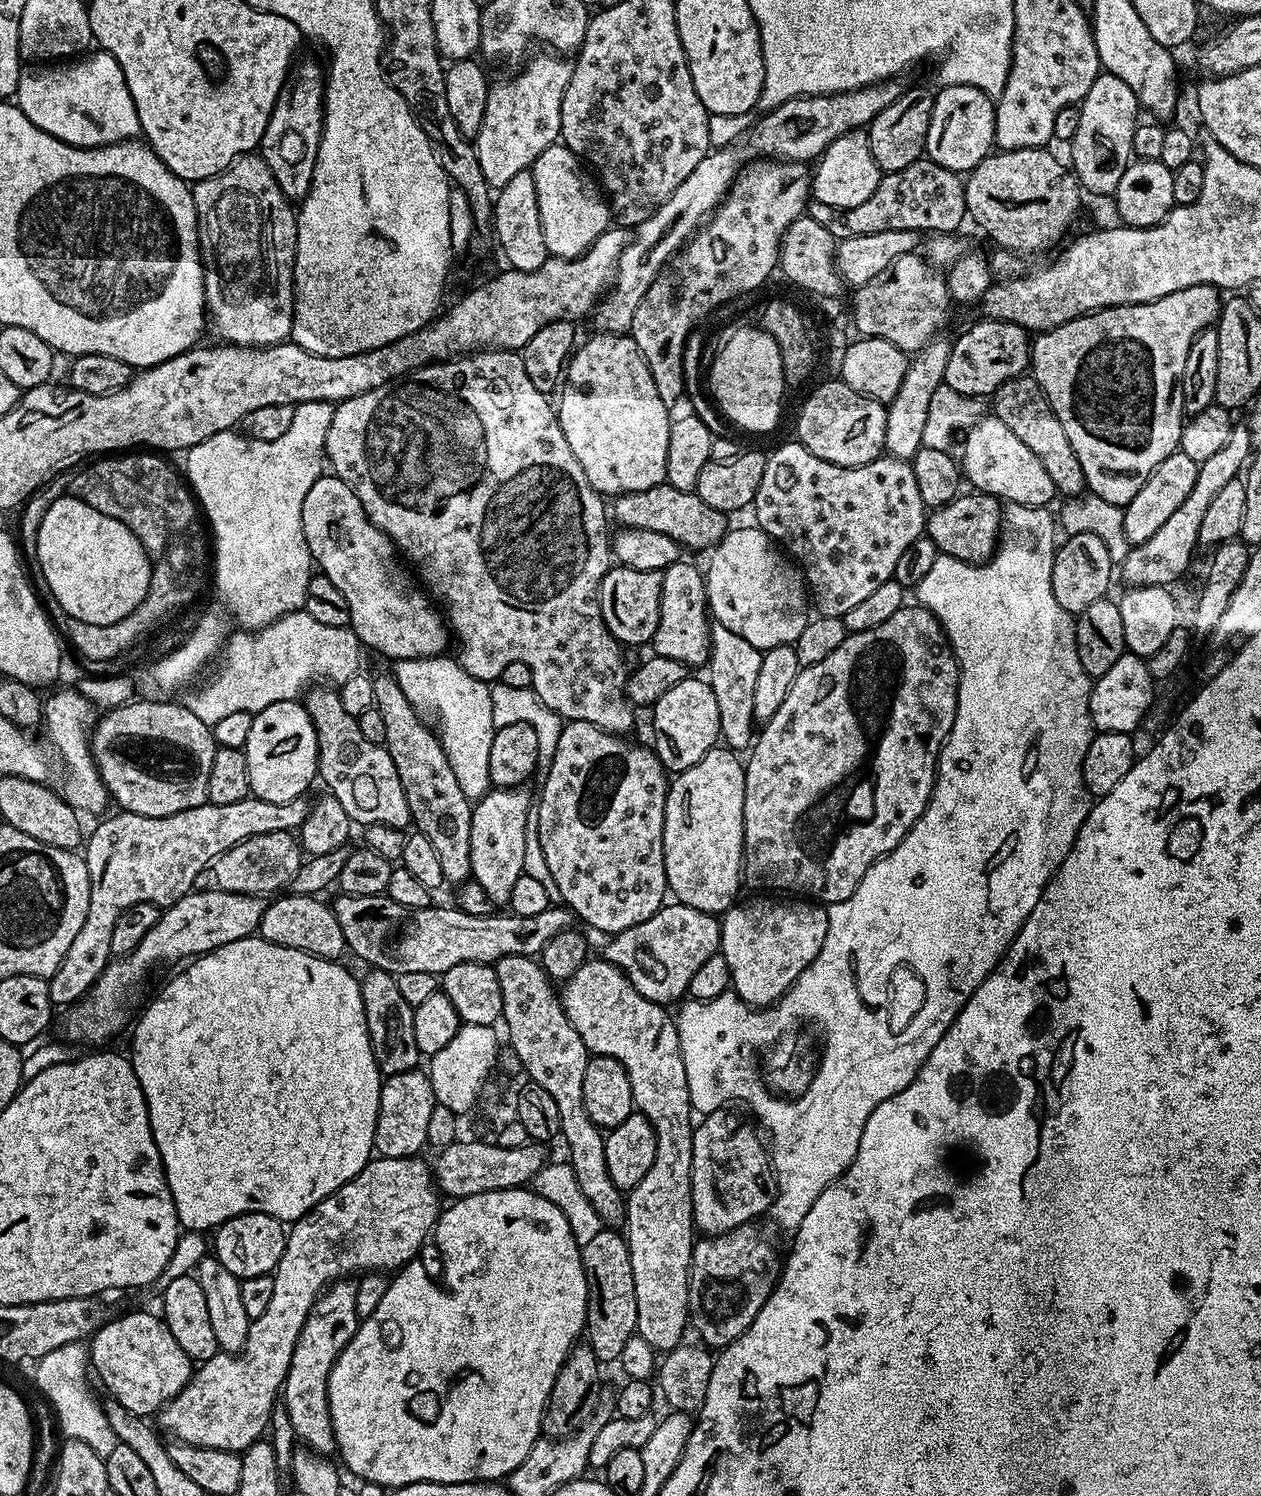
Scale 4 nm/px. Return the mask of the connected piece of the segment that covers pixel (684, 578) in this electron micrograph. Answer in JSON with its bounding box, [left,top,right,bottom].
[650,558,712,666]

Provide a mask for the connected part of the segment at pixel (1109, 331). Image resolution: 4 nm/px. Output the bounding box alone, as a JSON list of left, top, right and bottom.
[1030,284,1222,505]

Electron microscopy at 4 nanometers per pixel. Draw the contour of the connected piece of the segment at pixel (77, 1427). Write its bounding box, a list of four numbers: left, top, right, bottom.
[35,1343,118,1456]

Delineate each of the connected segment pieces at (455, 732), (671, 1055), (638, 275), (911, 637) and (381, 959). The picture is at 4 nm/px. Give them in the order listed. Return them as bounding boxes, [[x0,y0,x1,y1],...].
[[390,654,496,801],[559,958,694,1354],[596,79,902,334],[742,606,960,906],[330,894,574,976]]

